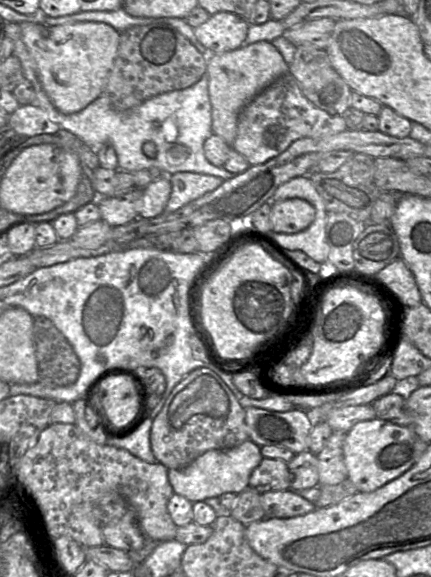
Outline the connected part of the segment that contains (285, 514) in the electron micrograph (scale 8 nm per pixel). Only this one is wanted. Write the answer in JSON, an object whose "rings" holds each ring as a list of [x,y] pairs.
{"rings":[[[295,490],[269,491],[261,494],[265,518],[292,518],[314,511],[315,505],[297,495]]]}

